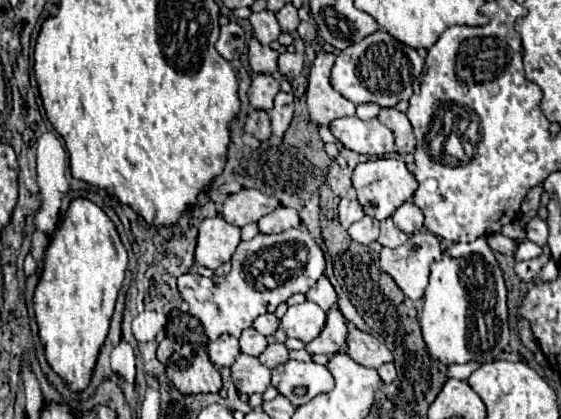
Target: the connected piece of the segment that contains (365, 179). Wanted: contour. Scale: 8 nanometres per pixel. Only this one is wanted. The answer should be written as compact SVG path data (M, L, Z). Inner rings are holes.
M374 159L374 161L360 163L354 169L352 183L354 183L354 189L358 193L360 205L364 207L364 213L378 219L378 221L386 219L386 217L392 217L394 211L402 203L412 199L414 191L418 189L416 177L408 171L408 167L402 159Z

